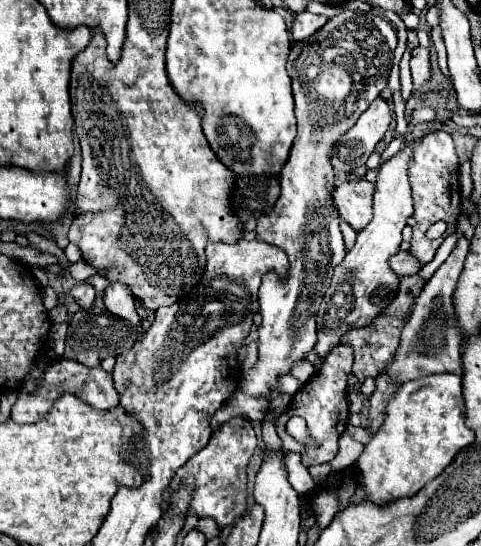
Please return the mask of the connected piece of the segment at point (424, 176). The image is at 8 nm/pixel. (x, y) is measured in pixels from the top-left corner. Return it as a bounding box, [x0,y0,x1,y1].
[410,132,462,264]

